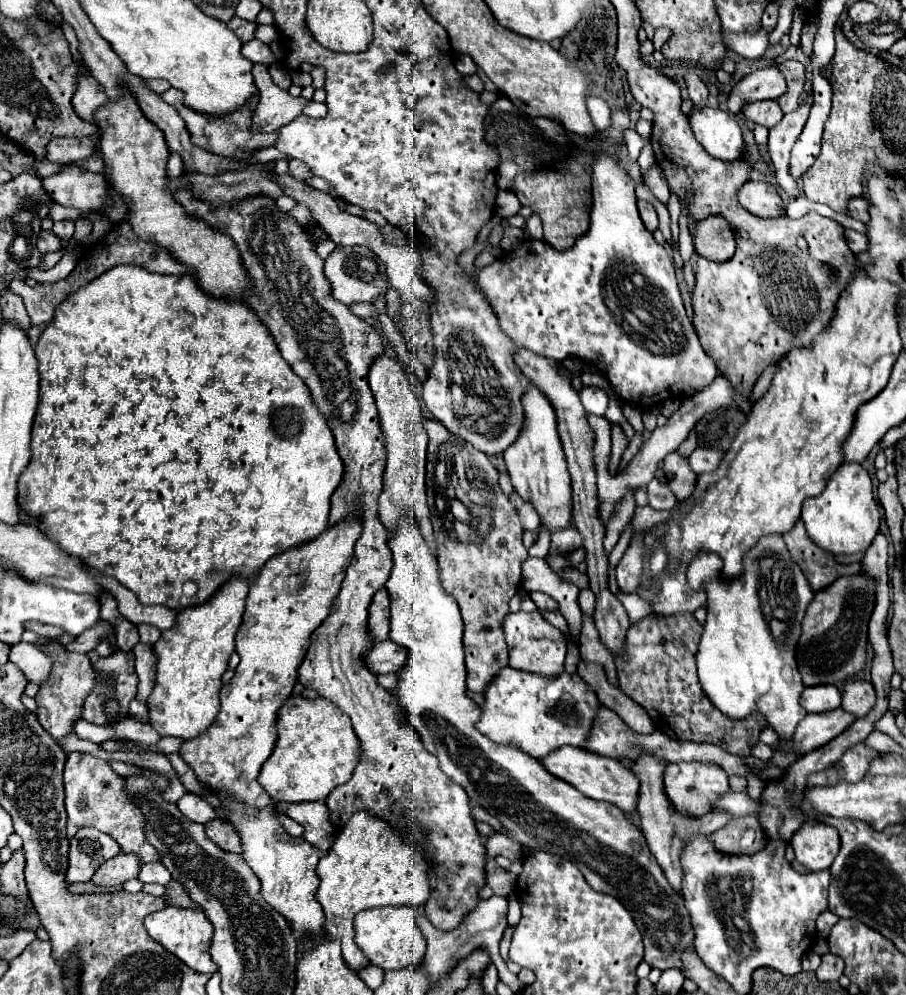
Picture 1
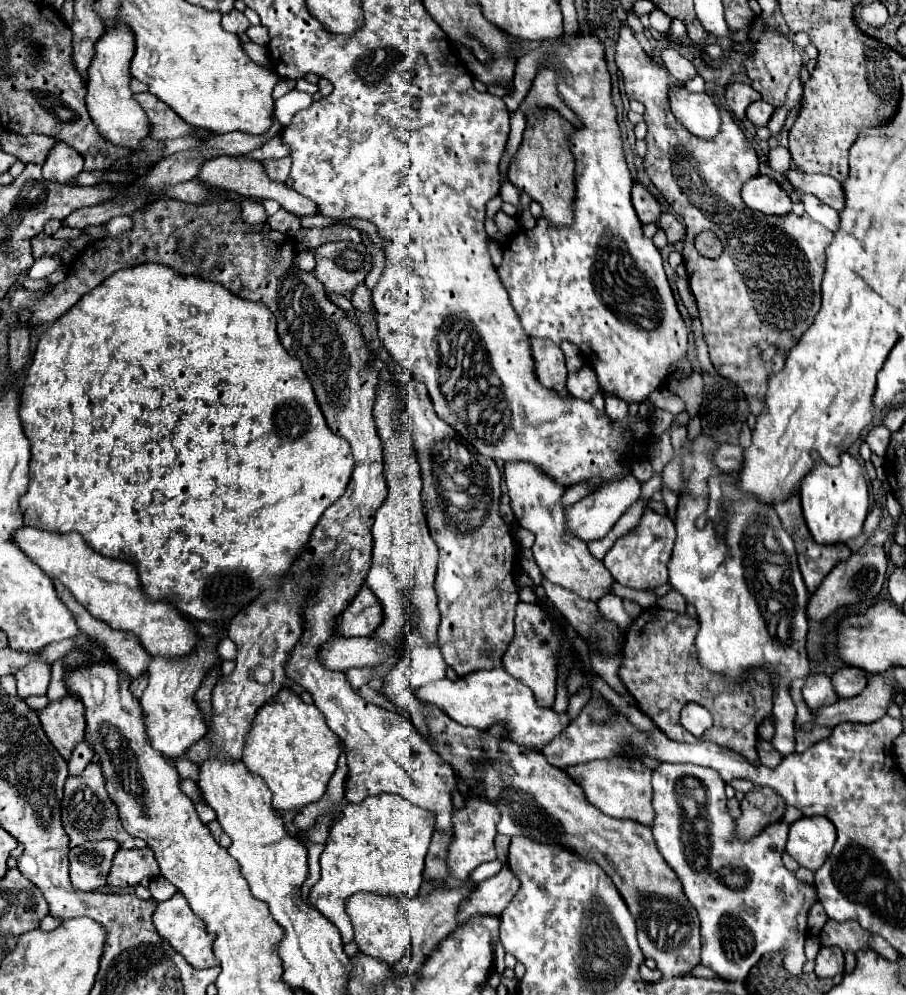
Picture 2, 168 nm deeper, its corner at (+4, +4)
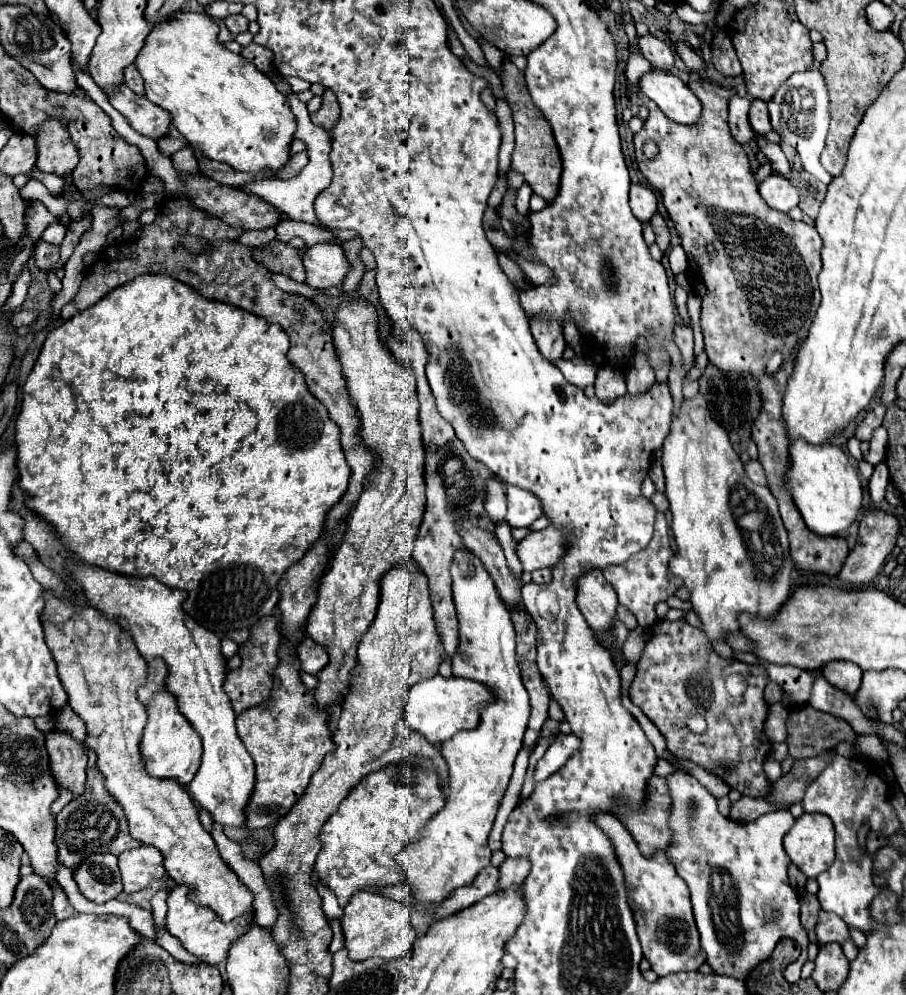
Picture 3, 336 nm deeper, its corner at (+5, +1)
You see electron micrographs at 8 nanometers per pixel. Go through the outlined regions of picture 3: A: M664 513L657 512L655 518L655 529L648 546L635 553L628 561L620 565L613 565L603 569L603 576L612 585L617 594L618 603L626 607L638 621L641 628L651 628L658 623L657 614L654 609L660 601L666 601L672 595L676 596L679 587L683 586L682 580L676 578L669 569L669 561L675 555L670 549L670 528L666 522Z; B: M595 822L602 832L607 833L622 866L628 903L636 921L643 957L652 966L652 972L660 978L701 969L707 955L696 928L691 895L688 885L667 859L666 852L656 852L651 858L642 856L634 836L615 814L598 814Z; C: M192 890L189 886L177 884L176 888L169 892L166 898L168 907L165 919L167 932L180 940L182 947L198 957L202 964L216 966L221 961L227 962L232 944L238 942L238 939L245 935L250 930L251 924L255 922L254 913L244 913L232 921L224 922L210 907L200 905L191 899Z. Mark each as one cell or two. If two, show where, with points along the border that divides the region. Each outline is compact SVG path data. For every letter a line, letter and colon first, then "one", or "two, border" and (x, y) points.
A: one
B: one
C: one

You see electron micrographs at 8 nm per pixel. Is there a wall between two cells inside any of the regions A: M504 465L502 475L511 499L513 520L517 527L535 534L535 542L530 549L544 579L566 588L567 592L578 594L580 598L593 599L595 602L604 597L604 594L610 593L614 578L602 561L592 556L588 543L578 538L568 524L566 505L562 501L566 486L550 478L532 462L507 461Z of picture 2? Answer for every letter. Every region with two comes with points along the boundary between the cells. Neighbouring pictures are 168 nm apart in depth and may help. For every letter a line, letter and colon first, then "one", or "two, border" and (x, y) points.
A: one

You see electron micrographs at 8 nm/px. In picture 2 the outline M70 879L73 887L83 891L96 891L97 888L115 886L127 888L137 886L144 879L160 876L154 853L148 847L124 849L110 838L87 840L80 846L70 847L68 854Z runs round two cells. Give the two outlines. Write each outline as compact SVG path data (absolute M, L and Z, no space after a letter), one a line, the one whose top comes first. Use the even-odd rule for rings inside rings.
M110 838L87 840L80 846L70 847L68 860L73 887L83 891L104 887L117 850L119 843Z
M119 847L106 876L106 885L118 888L137 886L144 879L160 876L154 853L148 847L124 849Z

